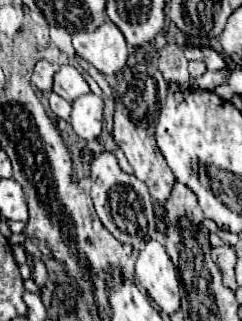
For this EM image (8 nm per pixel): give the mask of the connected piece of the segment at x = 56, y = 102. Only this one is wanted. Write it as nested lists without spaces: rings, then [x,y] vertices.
[[[49,93],[49,107],[51,111],[59,117],[59,119],[69,119],[69,113],[71,113],[71,103],[61,99],[57,93]]]

